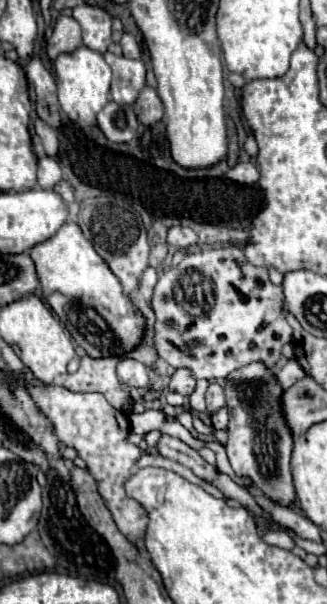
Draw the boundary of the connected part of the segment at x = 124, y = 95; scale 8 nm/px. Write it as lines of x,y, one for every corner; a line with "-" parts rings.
112,53
104,55
112,69
112,99
120,105
134,105
138,93
146,87
146,67
140,59
126,59

